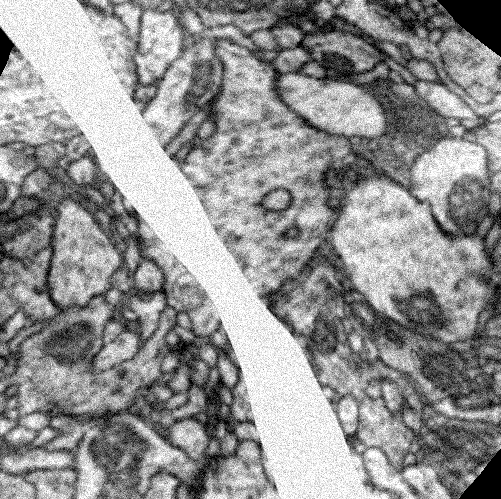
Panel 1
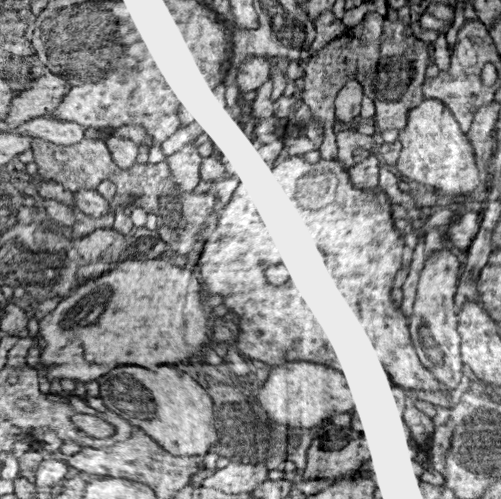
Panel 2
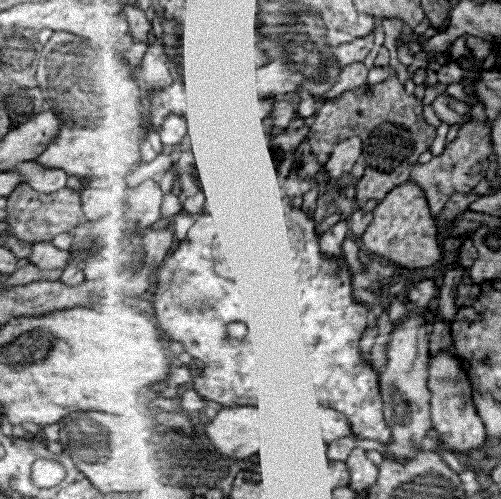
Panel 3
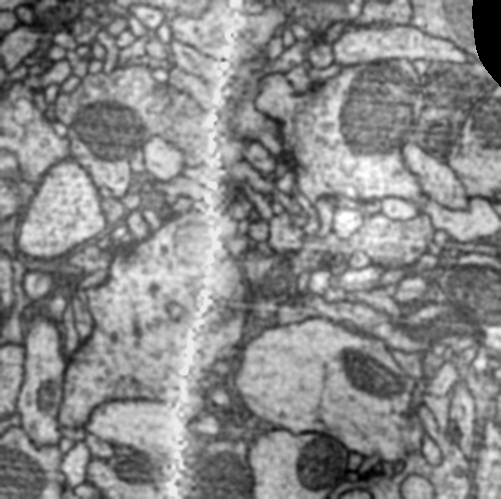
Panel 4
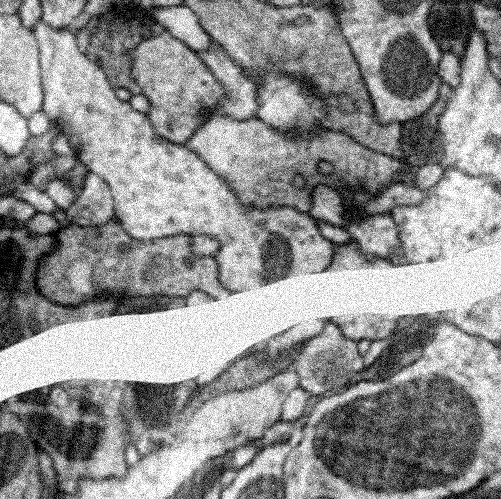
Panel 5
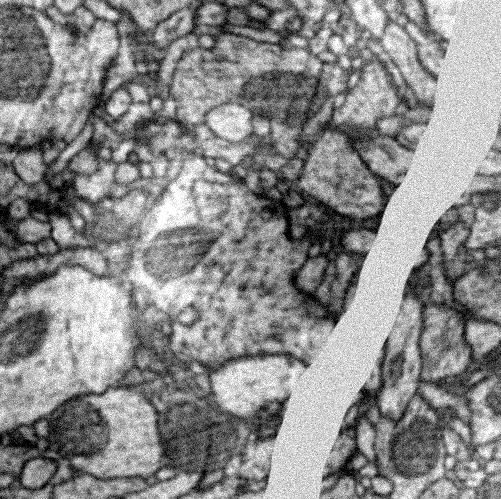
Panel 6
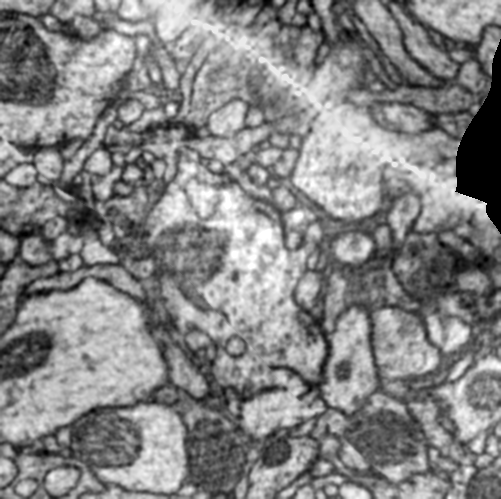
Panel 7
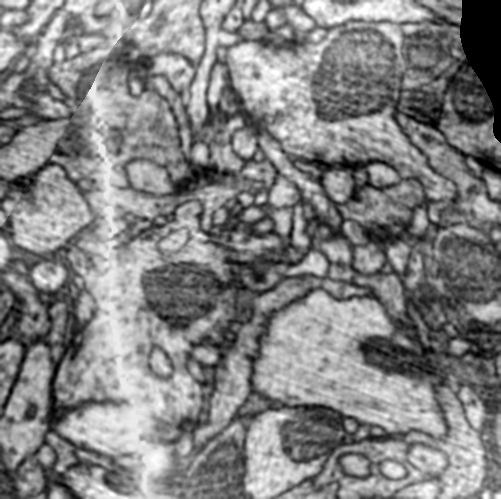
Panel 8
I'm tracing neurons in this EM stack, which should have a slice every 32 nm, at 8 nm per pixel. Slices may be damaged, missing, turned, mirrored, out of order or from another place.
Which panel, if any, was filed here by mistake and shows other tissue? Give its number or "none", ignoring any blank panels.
5

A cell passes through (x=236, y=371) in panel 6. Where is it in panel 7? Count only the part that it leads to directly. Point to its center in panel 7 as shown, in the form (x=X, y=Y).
(x=262, y=416)

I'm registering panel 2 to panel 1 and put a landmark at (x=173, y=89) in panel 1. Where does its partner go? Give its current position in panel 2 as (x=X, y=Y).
(x=442, y=318)

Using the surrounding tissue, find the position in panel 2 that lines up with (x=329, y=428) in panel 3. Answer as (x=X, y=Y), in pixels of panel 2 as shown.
(x=344, y=396)

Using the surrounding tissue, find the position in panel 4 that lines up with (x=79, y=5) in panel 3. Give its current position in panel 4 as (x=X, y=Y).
(x=387, y=31)

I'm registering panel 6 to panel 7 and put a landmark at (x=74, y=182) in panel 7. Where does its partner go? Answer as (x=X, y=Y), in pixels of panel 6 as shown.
(x=55, y=185)

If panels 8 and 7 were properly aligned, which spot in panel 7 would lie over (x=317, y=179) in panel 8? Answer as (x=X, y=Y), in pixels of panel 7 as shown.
(x=66, y=158)

